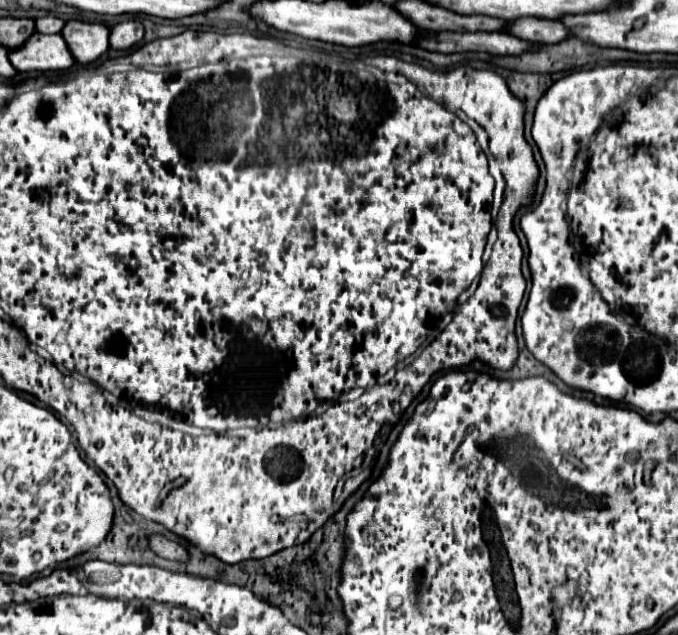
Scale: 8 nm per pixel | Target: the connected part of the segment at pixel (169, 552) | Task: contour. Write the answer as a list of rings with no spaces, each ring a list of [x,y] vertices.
[[[151,536],[151,550],[161,556],[161,558],[169,558],[169,560],[187,560],[189,554],[183,546],[179,546],[177,542],[165,538],[165,536]]]

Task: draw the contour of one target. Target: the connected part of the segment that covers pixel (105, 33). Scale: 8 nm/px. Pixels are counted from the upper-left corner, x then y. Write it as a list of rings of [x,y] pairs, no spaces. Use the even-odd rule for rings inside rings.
[[[69,20],[63,28],[63,38],[77,62],[95,62],[109,50],[109,28],[81,20]]]

